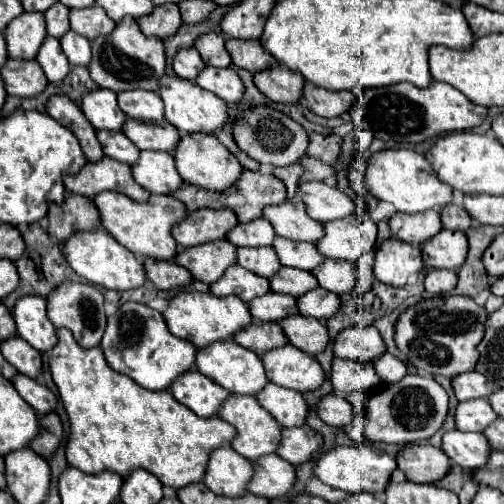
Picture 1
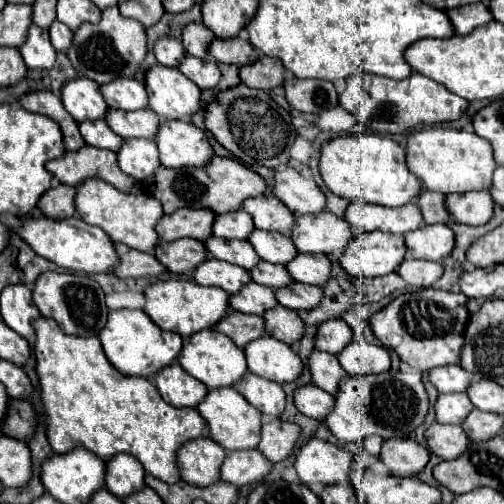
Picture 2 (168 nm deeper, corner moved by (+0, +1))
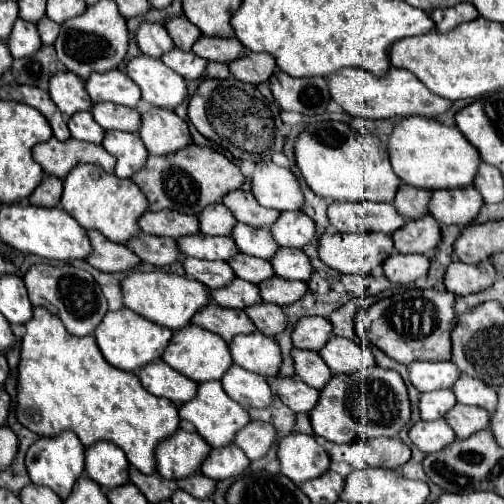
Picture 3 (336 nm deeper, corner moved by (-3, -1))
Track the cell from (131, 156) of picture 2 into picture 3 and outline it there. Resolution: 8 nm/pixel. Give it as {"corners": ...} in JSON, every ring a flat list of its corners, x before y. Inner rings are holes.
{"corners":[[107,130,101,144,111,156,115,156,115,176,131,178,147,160,147,150,137,134,121,132,121,130]]}

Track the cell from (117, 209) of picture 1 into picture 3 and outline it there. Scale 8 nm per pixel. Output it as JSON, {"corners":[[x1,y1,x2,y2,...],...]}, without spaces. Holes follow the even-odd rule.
{"corners":[[79,164,67,174,67,178,63,180,61,206,85,230,99,230,105,238,123,244,139,232,137,220,143,212,147,212,147,200,133,180,111,176,95,164]]}

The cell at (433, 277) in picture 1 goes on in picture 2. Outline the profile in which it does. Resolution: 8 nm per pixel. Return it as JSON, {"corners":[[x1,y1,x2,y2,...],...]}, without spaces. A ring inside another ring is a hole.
{"corners":[[406,260,400,264,398,274,412,286,430,288,434,282,440,280,444,274,444,266,440,262,420,262,420,260]]}

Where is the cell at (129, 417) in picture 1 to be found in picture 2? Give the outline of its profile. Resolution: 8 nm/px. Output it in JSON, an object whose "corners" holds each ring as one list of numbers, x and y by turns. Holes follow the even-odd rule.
{"corners":[[38,318,34,322,36,342,36,372,40,376,42,400,48,416,48,440,56,454,66,454,76,446,82,446,102,458,104,462,114,458,116,454,132,454,140,460,144,470,164,482,180,482,180,466,178,466,178,450,196,438,202,438,206,432,206,420,194,408,176,408,162,400,156,384,144,378,128,378,110,366,108,358,102,352,102,344,98,338,78,338,66,336,56,322,50,318]]}

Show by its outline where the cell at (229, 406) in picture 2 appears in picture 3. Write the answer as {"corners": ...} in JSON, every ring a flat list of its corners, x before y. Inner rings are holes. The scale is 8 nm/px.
{"corners":[[201,382,197,384,197,394,193,400,185,402,179,406,179,416,193,422,193,426,197,428,197,434,207,440,207,444,211,448,219,448,219,446,227,446,233,442,233,436,239,428,243,428,243,424,247,424,249,416,247,410,243,406,239,406,235,400,231,400,219,382]]}

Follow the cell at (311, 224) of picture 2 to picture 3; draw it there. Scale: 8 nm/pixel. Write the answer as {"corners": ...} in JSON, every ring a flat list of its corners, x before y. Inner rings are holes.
{"corners":[[301,210,281,212,269,226,269,232,279,246,303,248,303,244,309,244,315,238,315,222]]}

